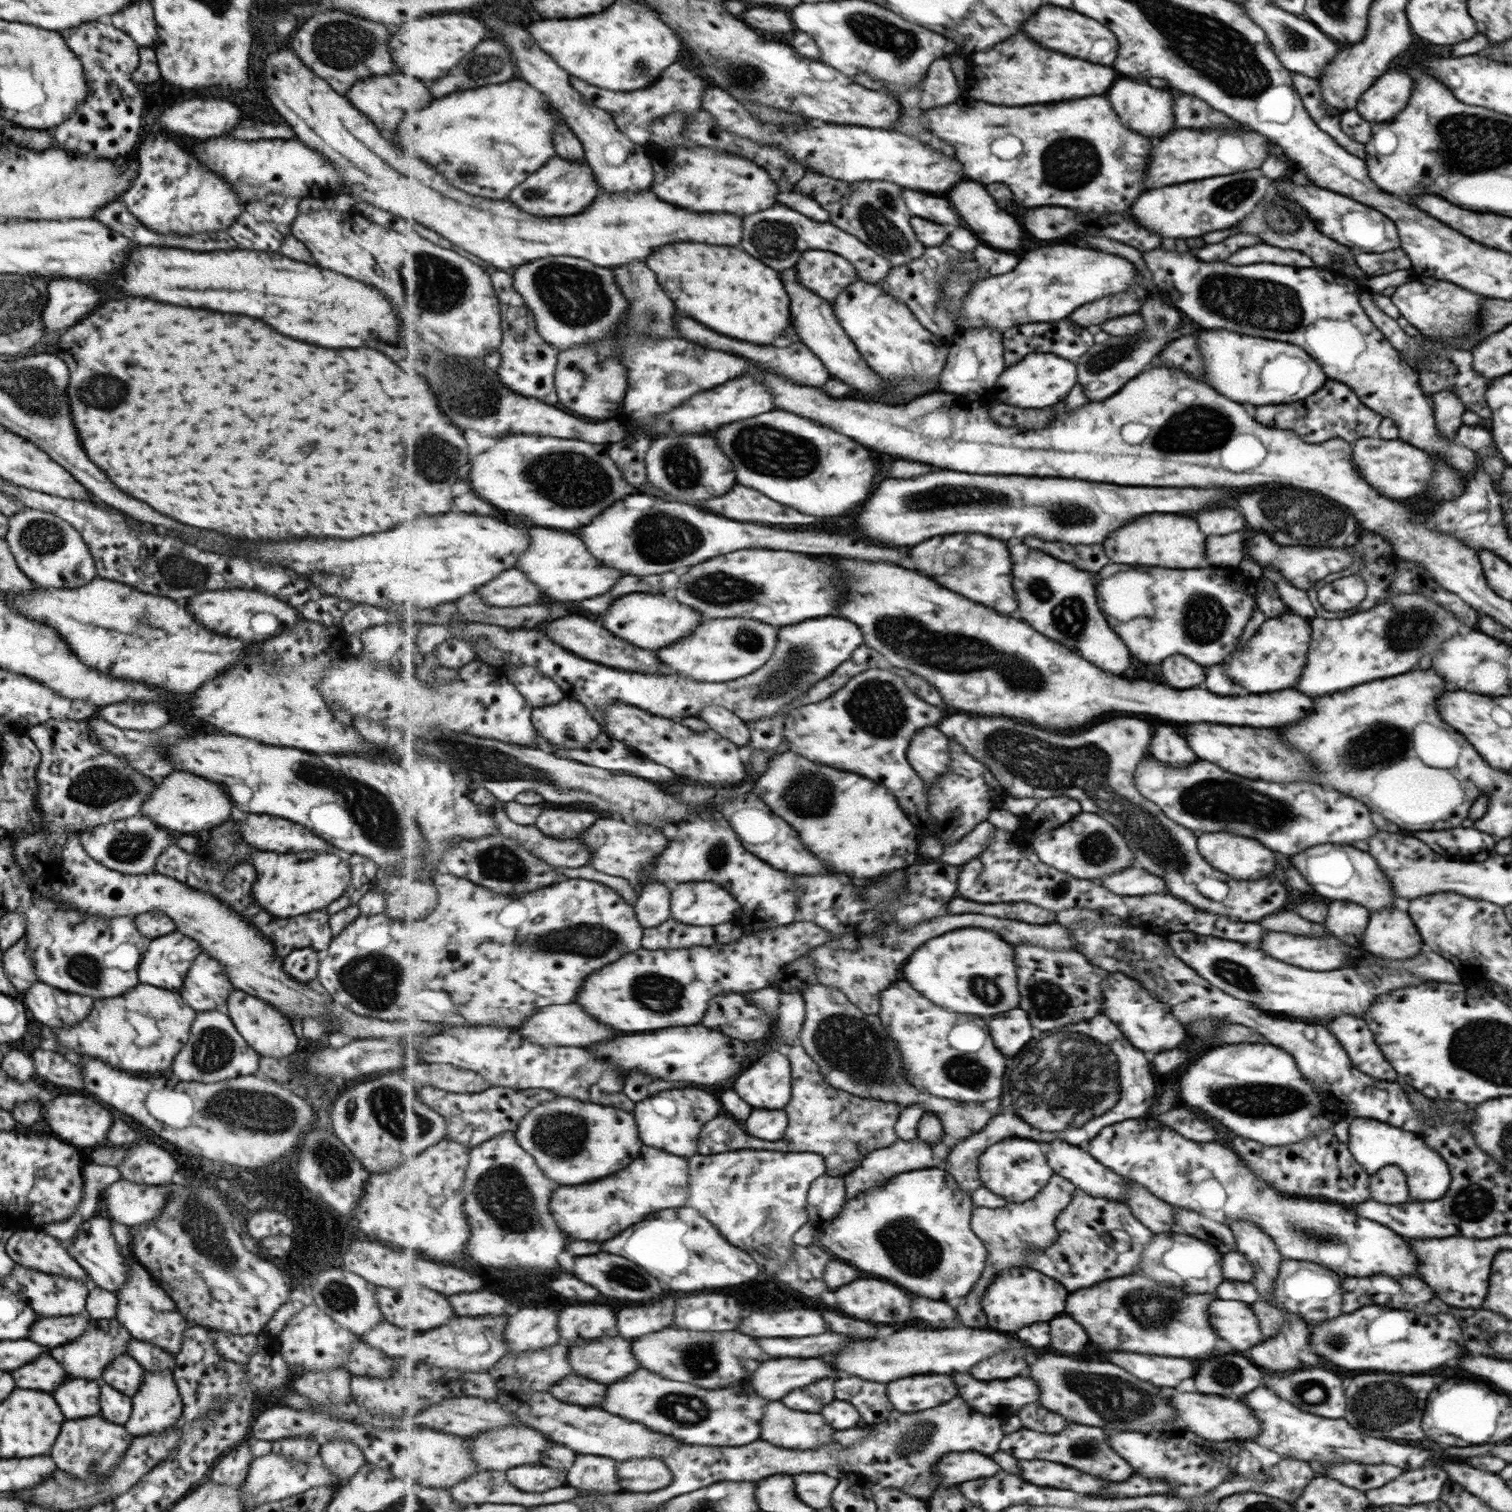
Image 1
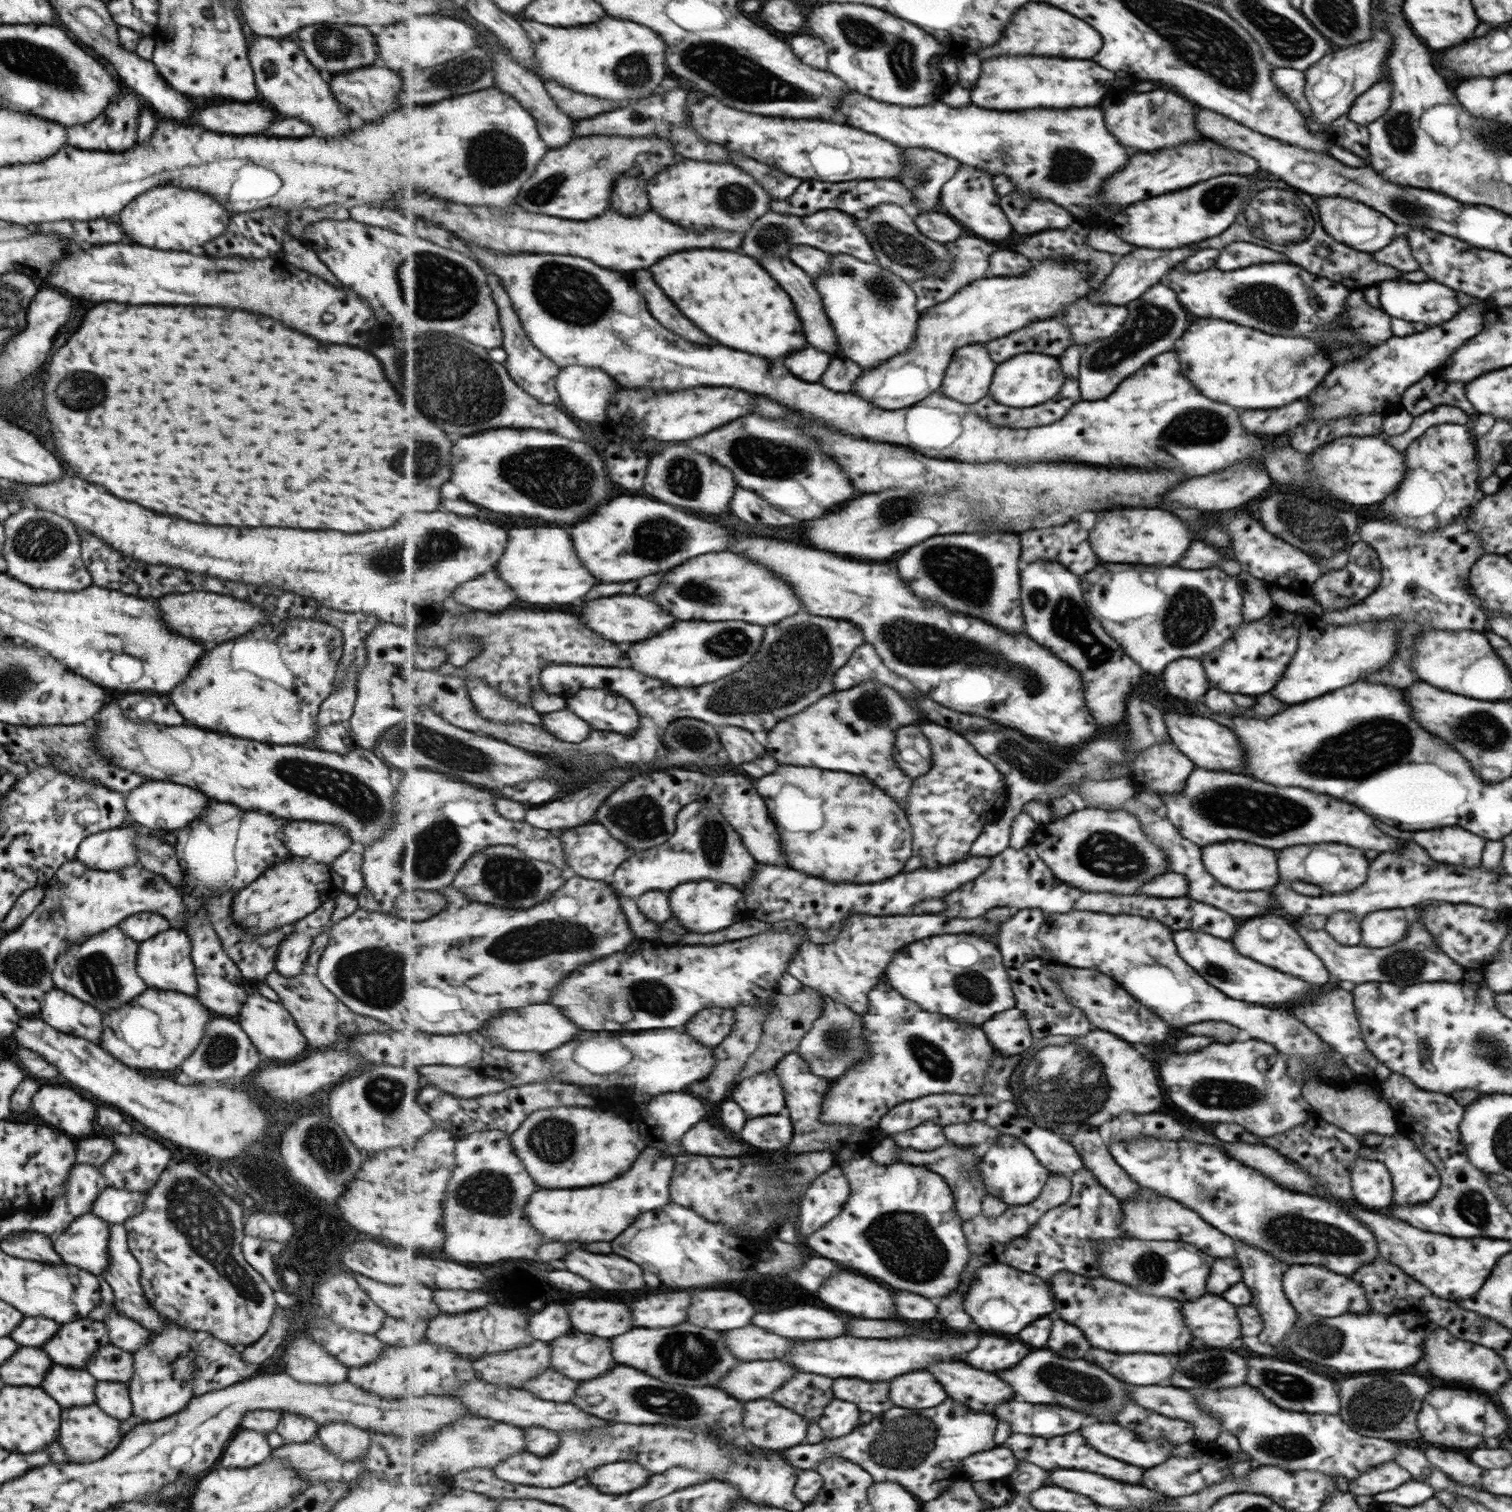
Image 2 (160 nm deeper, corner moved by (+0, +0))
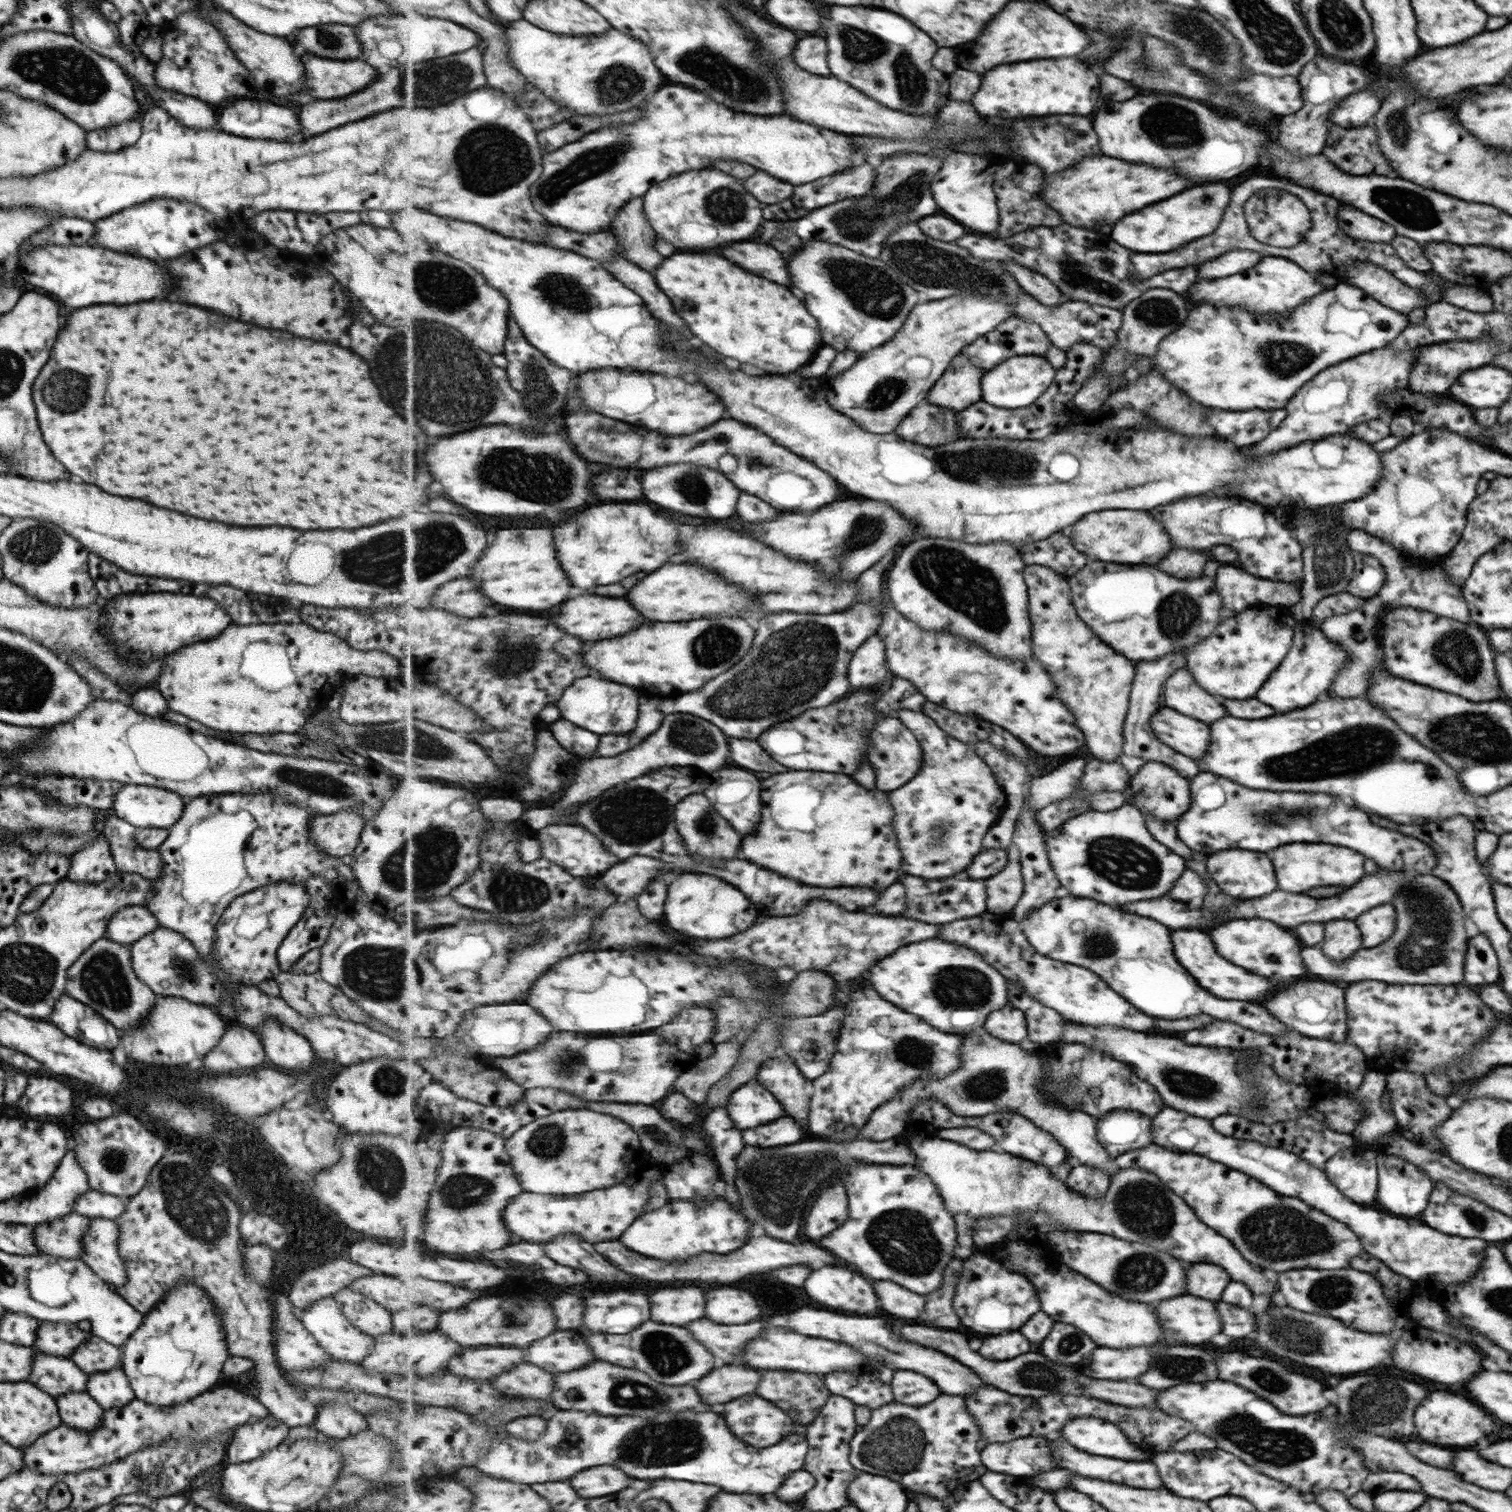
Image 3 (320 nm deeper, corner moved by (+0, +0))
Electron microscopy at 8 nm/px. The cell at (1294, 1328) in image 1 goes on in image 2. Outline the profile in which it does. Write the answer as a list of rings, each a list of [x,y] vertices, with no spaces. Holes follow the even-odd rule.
[[[1236,1242],[1236,1261],[1242,1272],[1241,1280],[1250,1290],[1250,1305],[1257,1310],[1262,1318],[1262,1329],[1257,1335],[1259,1344],[1275,1348],[1277,1344],[1284,1343],[1289,1331],[1293,1330],[1296,1322],[1296,1311],[1283,1291],[1283,1274],[1288,1265],[1277,1260],[1272,1255],[1263,1254],[1264,1250],[1255,1249],[1251,1245]]]

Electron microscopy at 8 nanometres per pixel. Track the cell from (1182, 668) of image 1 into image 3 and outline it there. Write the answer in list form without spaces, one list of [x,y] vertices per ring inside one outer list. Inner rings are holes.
[[[1183,665],[1170,674],[1163,683],[1161,702],[1175,712],[1185,712],[1185,716],[1197,716],[1211,724],[1225,716],[1225,708],[1207,692],[1203,692],[1195,682],[1192,673]]]

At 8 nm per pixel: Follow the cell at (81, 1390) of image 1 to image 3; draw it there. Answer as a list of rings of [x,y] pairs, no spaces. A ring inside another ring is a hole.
[[[35,1352],[29,1382],[37,1384],[37,1388],[49,1396],[59,1396],[86,1390],[87,1376],[67,1358]]]

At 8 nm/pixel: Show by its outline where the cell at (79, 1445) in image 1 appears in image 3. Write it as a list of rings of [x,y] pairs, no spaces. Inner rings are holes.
[[[69,1392],[55,1398],[61,1422],[77,1431],[96,1431],[100,1427],[103,1409],[85,1392]]]

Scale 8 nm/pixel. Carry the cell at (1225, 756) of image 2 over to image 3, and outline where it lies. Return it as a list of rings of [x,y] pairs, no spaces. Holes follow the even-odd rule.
[[[1159,708],[1149,726],[1153,736],[1165,746],[1199,760],[1209,744],[1209,728],[1193,718],[1187,718],[1171,708]]]

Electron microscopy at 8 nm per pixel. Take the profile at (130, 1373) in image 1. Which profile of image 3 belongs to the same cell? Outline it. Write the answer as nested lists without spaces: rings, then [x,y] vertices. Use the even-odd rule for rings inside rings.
[[[91,1335],[79,1345],[77,1350],[73,1350],[73,1354],[69,1358],[85,1374],[91,1374],[91,1372],[103,1372],[120,1367],[121,1355],[120,1347]]]

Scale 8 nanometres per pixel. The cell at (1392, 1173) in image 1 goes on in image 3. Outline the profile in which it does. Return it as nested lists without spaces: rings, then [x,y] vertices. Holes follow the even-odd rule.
[[[1351,1146],[1333,1155],[1323,1172],[1349,1200],[1372,1205],[1377,1199],[1379,1173],[1374,1151]]]

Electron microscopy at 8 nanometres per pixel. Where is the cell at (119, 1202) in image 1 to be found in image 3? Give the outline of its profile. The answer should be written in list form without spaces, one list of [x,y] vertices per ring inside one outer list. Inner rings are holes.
[[[89,1190],[75,1198],[72,1202],[72,1210],[75,1214],[89,1219],[101,1217],[113,1221],[124,1211],[125,1200]]]

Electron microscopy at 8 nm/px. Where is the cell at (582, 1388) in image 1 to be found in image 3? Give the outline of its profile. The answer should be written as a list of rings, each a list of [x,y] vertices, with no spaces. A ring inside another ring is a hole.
[[[521,1363],[489,1380],[501,1392],[518,1397],[551,1400],[553,1374],[536,1364]]]

